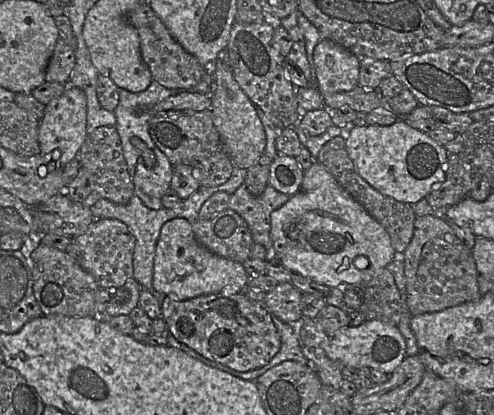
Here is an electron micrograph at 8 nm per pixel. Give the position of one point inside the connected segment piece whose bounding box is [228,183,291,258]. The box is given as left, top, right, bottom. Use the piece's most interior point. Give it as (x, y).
(255, 210)

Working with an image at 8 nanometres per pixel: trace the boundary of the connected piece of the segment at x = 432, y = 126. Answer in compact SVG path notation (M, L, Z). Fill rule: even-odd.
M418 105L405 117L405 122L425 133L446 129L463 134L474 120L469 113L456 113L440 106Z

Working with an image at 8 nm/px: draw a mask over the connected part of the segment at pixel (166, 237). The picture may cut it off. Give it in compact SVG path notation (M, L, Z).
M174 218L162 226L154 257L154 290L174 300L188 300L207 294L240 293L247 281L248 274L241 263L218 256L197 242L188 220Z

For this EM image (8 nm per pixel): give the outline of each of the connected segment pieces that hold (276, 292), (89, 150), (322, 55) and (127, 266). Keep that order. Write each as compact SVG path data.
M279 283L266 294L265 308L281 321L297 325L302 318L304 294L291 283Z
M102 126L94 130L82 145L77 159L89 173L92 191L115 204L126 204L134 196L134 184L129 173L121 140L115 126Z
M320 41L313 60L316 86L321 94L349 91L359 85L360 59L334 42Z
M95 219L88 229L72 238L66 252L91 274L99 288L111 290L123 287L133 277L135 237L128 226L117 219Z

